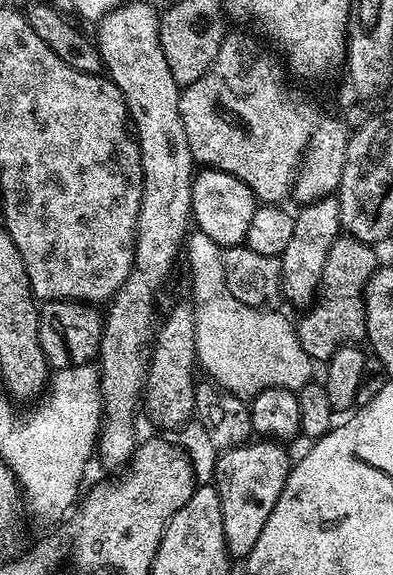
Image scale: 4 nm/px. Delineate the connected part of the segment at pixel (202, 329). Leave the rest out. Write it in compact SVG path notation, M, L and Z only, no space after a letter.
M194 233L187 238L184 249L190 261L190 283L194 286L192 302L195 311L197 362L201 370L207 371L209 378L217 386L233 395L253 397L269 387L283 387L299 392L306 383L311 382L315 364L304 353L298 340L298 333L293 322L289 323L277 309L263 309L241 304L232 297L224 279L223 248L208 236Z

